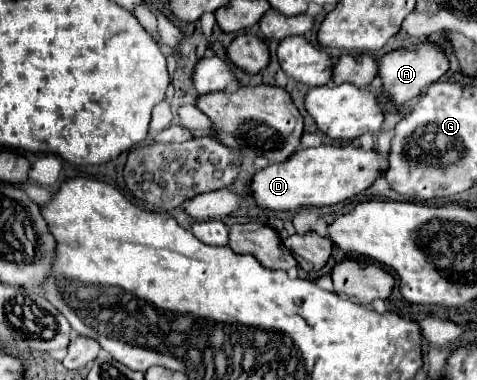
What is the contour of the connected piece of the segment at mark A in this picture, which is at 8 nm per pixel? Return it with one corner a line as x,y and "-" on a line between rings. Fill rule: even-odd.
416,43
410,47
402,47
396,51
388,51
378,61
378,77
382,79
382,87
386,93
392,95
394,105
400,109
406,101
414,99
422,93
424,87
438,81
448,71
448,59
442,55
440,47
432,43

